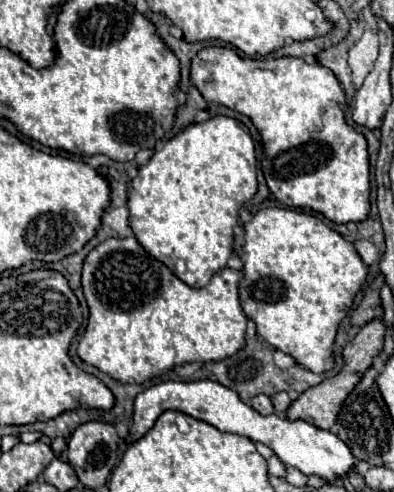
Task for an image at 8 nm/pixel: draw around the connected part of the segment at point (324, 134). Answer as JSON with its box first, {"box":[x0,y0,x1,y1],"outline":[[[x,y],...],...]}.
{"box":[190,47,370,223],"outline":[[[204,47],[192,57],[190,83],[200,91],[208,103],[220,103],[232,111],[238,111],[254,123],[262,137],[268,167],[264,171],[268,189],[272,195],[288,205],[322,213],[334,223],[362,221],[370,209],[370,167],[366,139],[356,133],[344,121],[344,91],[334,73],[318,63],[310,65],[298,57],[264,57],[250,59],[240,57],[228,47]]]}

